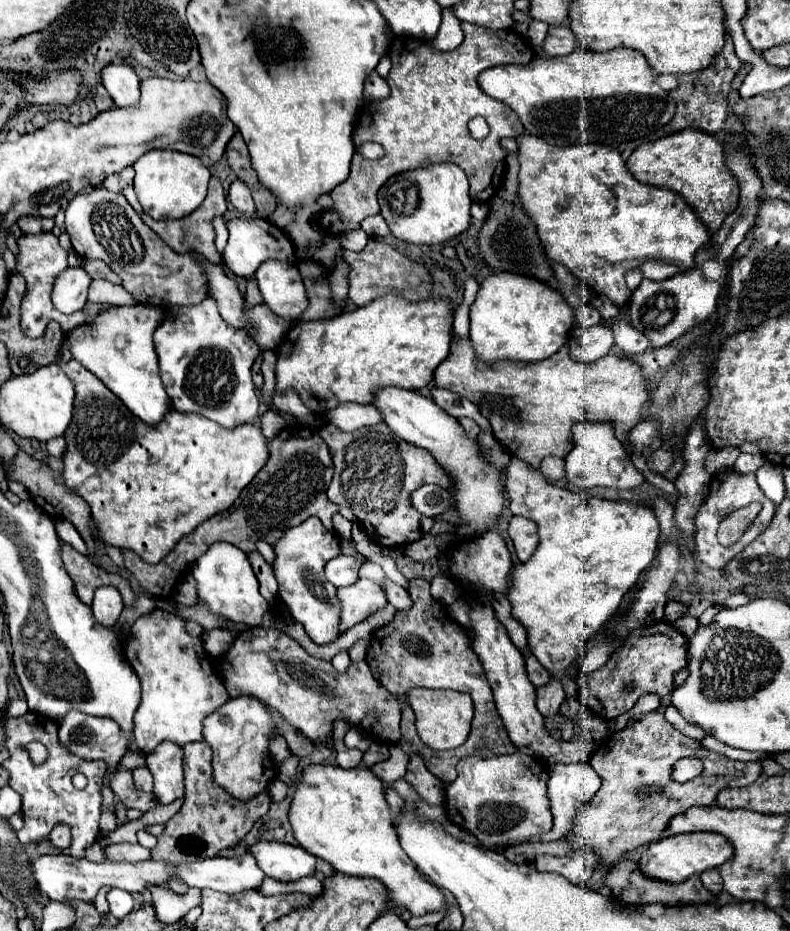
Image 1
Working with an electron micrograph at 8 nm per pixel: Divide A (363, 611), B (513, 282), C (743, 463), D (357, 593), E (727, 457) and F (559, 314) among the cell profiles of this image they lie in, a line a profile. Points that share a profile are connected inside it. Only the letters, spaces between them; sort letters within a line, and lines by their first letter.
A D
B F
C
E

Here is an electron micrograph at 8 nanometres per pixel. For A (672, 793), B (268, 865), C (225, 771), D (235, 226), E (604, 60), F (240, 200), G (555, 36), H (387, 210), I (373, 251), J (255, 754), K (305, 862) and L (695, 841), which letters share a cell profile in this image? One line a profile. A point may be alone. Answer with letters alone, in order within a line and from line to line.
A
B K
C J
D
E
F
G
H
I
L

